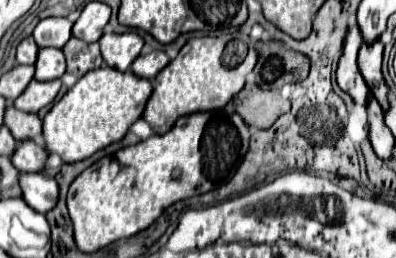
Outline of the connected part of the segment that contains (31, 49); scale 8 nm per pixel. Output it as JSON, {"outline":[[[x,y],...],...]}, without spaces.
{"outline":[[[27,37],[17,47],[17,63],[21,63],[21,65],[35,65],[37,53],[39,53],[39,47],[35,45],[35,39]]]}

